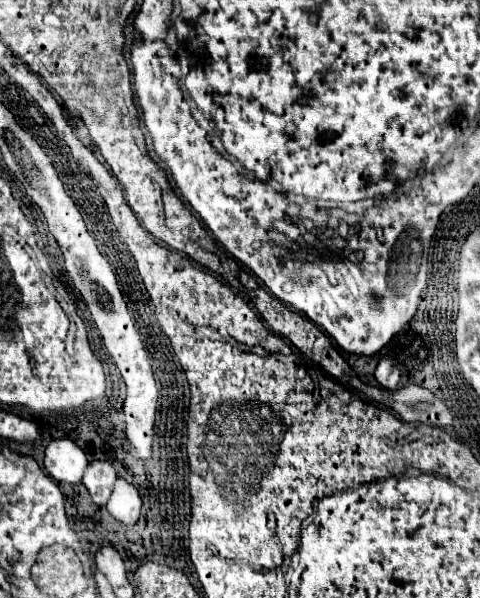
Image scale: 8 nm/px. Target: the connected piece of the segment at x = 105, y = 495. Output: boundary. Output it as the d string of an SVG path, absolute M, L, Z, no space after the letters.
M90 462L90 466L84 472L84 486L90 492L92 502L102 508L106 506L106 500L110 498L110 492L114 488L114 480L118 480L116 470L108 462Z

